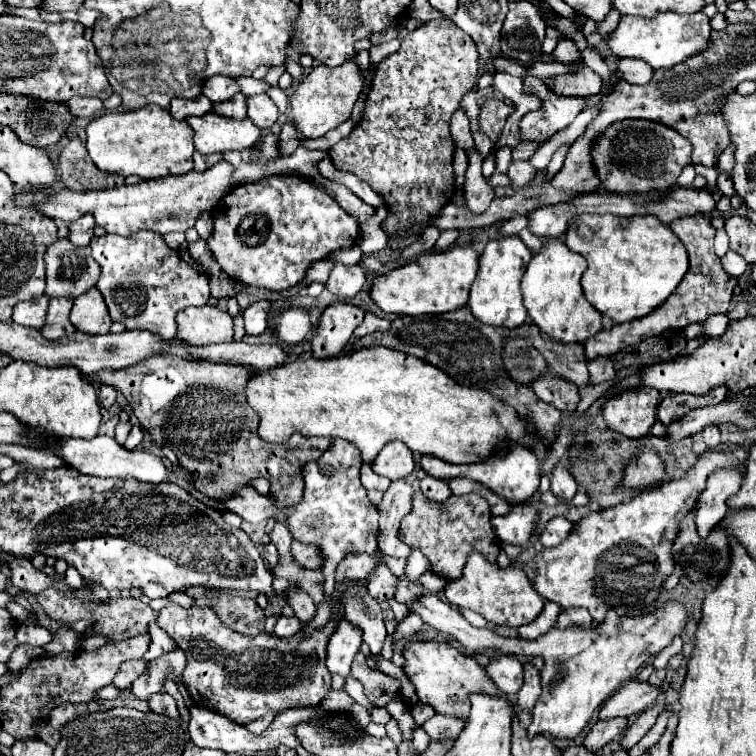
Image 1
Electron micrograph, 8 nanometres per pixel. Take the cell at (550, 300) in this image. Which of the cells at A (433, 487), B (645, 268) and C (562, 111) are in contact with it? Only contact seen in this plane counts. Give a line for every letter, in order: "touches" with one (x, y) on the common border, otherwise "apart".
A: apart
B: touches (581, 277)
C: apart

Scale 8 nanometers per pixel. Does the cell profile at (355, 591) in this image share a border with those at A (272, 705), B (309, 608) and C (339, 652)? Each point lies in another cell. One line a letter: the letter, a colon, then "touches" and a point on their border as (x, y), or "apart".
A: touches (344, 608)
B: apart
C: touches (356, 626)

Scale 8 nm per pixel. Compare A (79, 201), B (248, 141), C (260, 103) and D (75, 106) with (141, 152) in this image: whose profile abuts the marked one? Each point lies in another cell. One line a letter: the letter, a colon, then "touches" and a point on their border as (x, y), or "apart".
A: touches (168, 175)
B: touches (193, 133)
C: apart
D: touches (97, 116)

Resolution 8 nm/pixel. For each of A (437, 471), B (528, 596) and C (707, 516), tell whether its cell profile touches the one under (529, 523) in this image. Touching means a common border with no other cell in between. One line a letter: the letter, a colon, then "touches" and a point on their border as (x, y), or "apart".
A: touches (519, 503)
B: apart
C: apart

